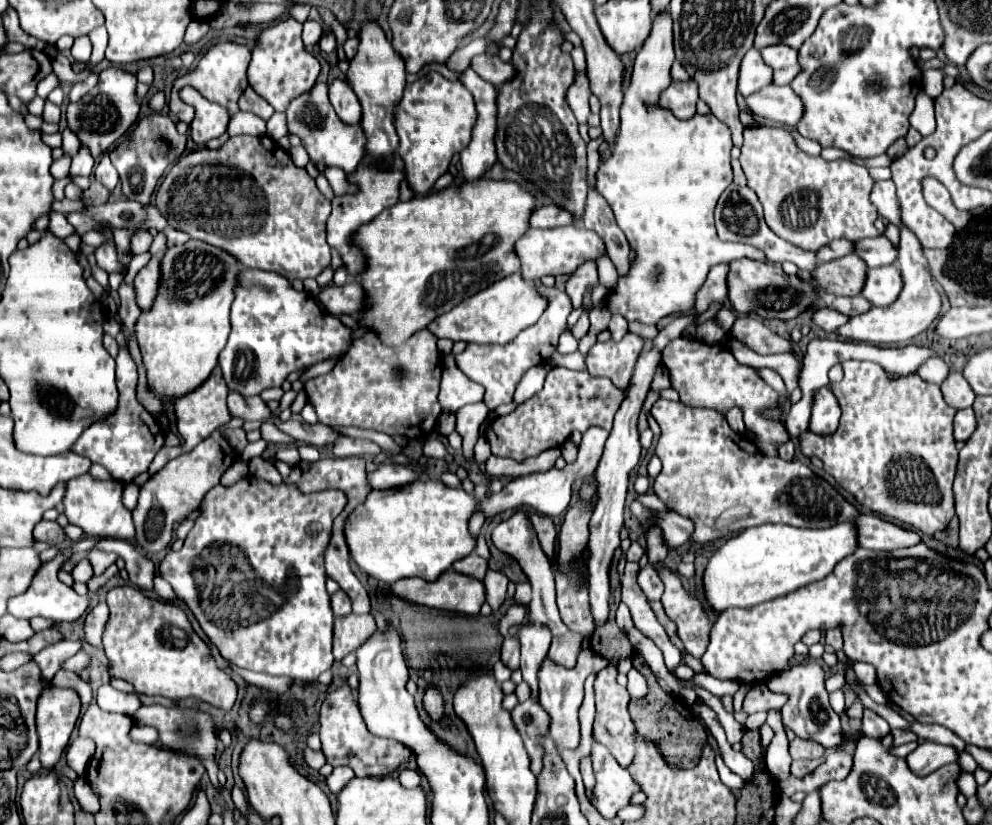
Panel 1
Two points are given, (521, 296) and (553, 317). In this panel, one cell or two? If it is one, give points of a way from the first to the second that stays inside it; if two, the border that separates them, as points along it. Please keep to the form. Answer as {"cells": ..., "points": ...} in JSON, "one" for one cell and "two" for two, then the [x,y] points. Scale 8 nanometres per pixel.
{"cells":"two","points":[[515,340],[515,337],[518,337],[518,334],[523,332],[523,329],[534,325],[547,310],[548,299],[539,291],[536,282]]}

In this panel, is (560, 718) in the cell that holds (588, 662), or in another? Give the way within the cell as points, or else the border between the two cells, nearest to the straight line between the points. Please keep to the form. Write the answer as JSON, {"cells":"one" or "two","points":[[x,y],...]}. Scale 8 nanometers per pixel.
{"cells":"one","points":[[570,693]]}

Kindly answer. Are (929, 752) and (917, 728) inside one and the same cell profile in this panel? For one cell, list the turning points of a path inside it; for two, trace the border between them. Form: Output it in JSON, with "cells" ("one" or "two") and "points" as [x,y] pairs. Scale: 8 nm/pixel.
{"cells":"two","points":[[921,740],[932,741],[933,743],[941,743],[942,745],[951,745],[952,747],[955,747],[958,751],[960,751],[960,753]]}

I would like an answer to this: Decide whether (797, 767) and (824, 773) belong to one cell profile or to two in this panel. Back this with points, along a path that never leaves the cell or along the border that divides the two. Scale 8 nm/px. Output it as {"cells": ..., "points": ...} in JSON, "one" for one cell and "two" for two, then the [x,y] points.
{"cells":"two","points":[[790,775],[797,776],[798,778],[807,776],[817,769],[819,765],[825,763],[825,755]]}

